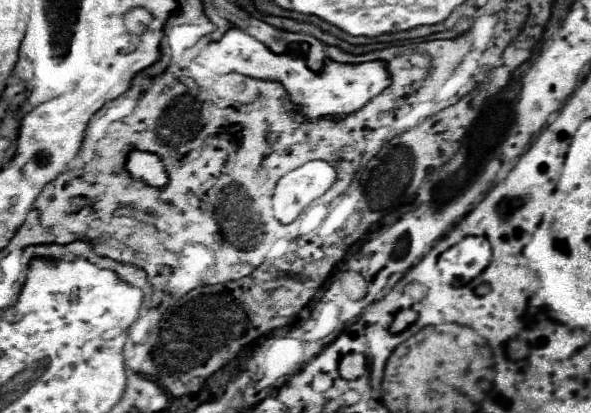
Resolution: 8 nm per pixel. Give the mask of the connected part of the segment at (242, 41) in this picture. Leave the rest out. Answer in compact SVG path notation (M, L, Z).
M229 29L221 41L209 43L197 57L209 71L223 73L241 73L261 81L277 81L289 95L291 105L307 119L315 121L331 115L335 121L345 119L347 115L363 109L375 95L391 85L391 73L387 71L385 61L365 61L365 63L337 63L325 59L319 71L307 67L309 43L289 43L285 53L273 53L255 37L243 33L241 29Z

